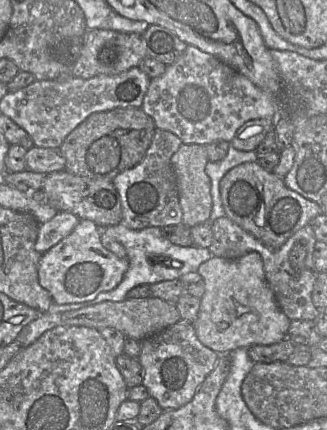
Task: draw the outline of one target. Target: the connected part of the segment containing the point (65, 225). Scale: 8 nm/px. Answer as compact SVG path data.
M58 212L51 220L40 225L35 250L44 254L67 237L80 219L69 212Z

